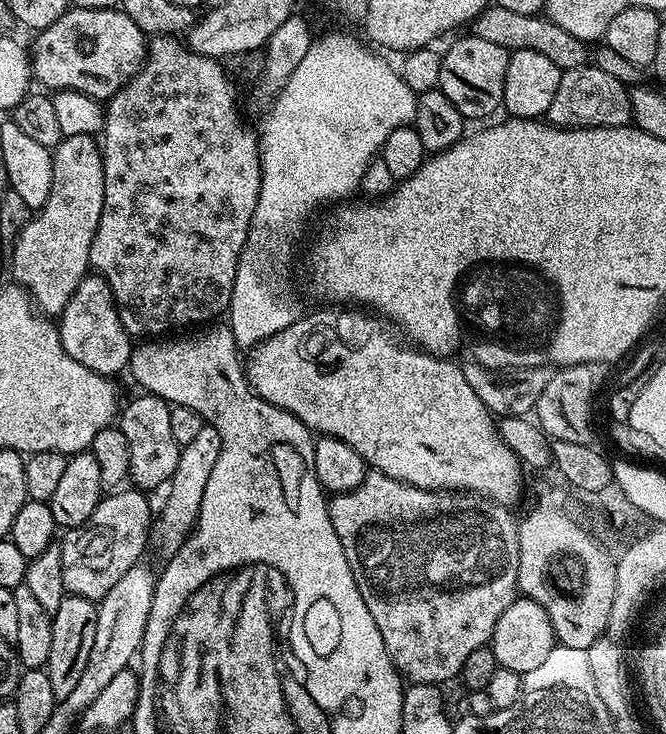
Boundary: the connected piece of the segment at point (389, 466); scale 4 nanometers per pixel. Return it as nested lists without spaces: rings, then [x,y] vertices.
[[[352,306],[324,307],[328,308],[320,308],[317,312],[310,313],[309,316],[301,315],[290,326],[286,326],[286,330],[275,332],[274,335],[266,338],[247,353],[248,387],[266,402],[294,414],[294,418],[298,418],[298,422],[311,428],[313,433],[320,436],[336,436],[342,442],[346,442],[346,446],[354,446],[354,450],[358,450],[358,454],[362,454],[362,458],[368,463],[369,469],[386,474],[398,482],[406,482],[410,486],[418,486],[435,492],[441,490],[471,492],[477,496],[485,496],[495,504],[503,506],[513,506],[512,504],[518,503],[520,487],[523,486],[524,475],[526,475],[525,469],[518,457],[510,450],[510,446],[506,446],[506,442],[502,442],[497,421],[488,408],[482,406],[482,398],[478,398],[478,394],[474,394],[470,382],[466,382],[463,367],[459,363],[456,365],[455,359],[434,356],[431,352],[409,346],[398,335],[397,329],[379,314],[373,314],[368,310],[357,310]]]

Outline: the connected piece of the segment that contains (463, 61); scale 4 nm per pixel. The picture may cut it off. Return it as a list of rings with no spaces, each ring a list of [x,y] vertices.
[[[468,34],[456,40],[448,49],[443,49],[440,57],[439,91],[458,106],[465,121],[480,120],[483,116],[492,116],[501,111],[506,86],[506,66],[509,51],[495,42],[486,42],[486,38],[478,38]]]

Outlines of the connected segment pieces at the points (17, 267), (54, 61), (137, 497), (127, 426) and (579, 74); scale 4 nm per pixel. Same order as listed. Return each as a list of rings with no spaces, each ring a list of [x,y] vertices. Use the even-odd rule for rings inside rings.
[[[74,134],[65,136],[52,153],[52,185],[50,198],[19,234],[10,253],[12,259],[11,279],[28,293],[33,305],[49,318],[59,318],[66,310],[66,304],[78,290],[84,277],[89,275],[90,242],[98,230],[102,218],[104,197],[104,153],[95,135]]]
[[[69,7],[56,22],[37,31],[36,41],[30,44],[32,75],[35,83],[45,84],[48,90],[77,91],[99,102],[112,98],[133,77],[147,57],[148,40],[140,27],[120,8]]]
[[[128,486],[118,492],[105,495],[100,504],[90,514],[86,522],[77,528],[69,528],[63,533],[59,541],[60,553],[62,554],[62,582],[64,583],[65,593],[73,596],[81,596],[93,602],[99,602],[100,599],[118,583],[118,578],[130,570],[130,566],[141,563],[144,547],[150,544],[150,529],[154,524],[154,508],[148,505],[148,500],[143,491],[135,487]]]
[[[139,394],[128,405],[123,405],[118,416],[118,427],[126,434],[126,443],[130,445],[130,470],[128,475],[137,489],[149,490],[167,485],[178,466],[182,445],[174,442],[170,431],[170,405],[161,396]]]
[[[591,63],[574,66],[574,70],[561,72],[558,91],[550,110],[546,113],[547,123],[556,128],[623,128],[632,124],[632,107],[629,89],[618,78],[606,74],[606,70]]]

